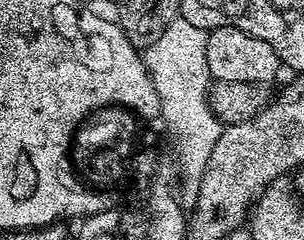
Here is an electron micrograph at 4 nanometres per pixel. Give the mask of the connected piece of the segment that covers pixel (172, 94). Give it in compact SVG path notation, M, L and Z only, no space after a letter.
M177 16L158 41L143 49L144 65L154 83L159 100L159 117L163 118L167 130L178 142L178 162L182 172L182 194L177 195L180 208L192 211L197 204L201 189L202 174L210 153L214 150L224 126L213 112L209 102L212 79L209 63L206 62L207 31L196 27Z

